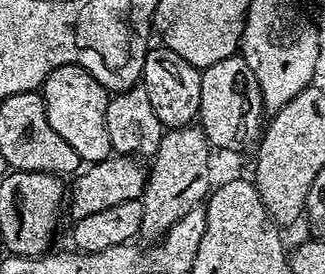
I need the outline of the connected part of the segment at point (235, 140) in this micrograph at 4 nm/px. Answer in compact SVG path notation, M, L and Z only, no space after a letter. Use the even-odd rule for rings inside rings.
M236 53L230 55L227 59L222 59L217 61L213 65L202 68L201 71L201 109L199 110L199 118L197 120L198 126L202 127L204 133L207 135L207 142L212 148L220 147L223 151L235 151L238 147L243 147L247 142L252 139L252 141L258 140L261 135L261 122L259 123L259 118L264 118L265 112L263 109L263 94L261 89L257 85L257 77L253 77L253 69L249 69L249 65L243 60L242 54Z

